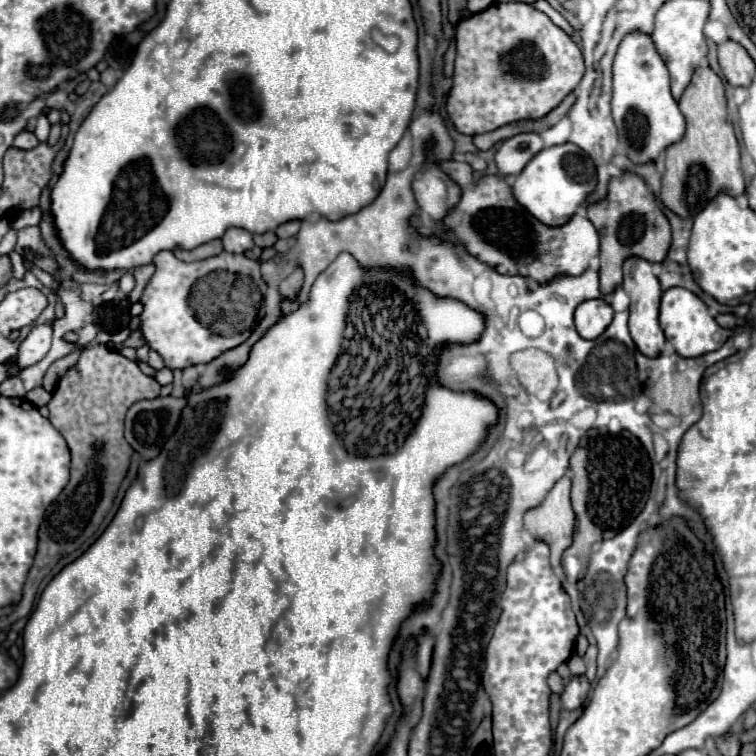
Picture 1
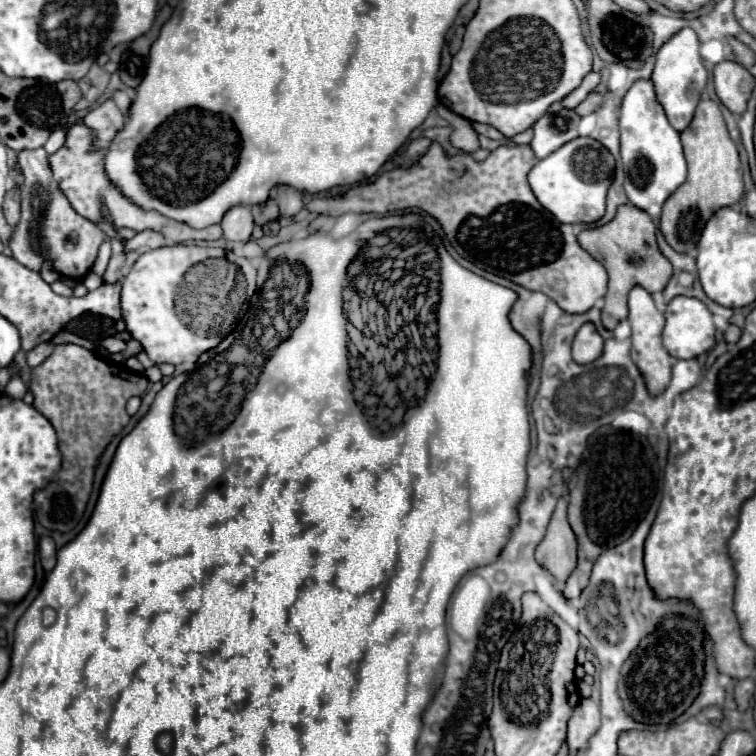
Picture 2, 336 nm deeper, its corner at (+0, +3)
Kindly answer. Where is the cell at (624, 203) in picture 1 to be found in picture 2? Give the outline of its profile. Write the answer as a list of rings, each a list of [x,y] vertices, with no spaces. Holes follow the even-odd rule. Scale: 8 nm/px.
[[[622,204],[614,220],[610,220],[608,224],[580,232],[578,242],[596,260],[600,260],[608,272],[608,292],[604,296],[606,304],[602,308],[602,324],[608,330],[614,330],[614,326],[628,316],[628,292],[632,290],[632,286],[640,284],[648,292],[658,292],[664,290],[672,276],[670,260],[658,250],[656,226],[650,214],[638,210],[638,206],[634,204]]]

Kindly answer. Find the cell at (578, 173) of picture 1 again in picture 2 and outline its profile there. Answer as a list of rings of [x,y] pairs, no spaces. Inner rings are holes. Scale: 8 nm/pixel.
[[[574,138],[574,142],[566,142],[566,146],[560,146],[550,154],[550,158],[542,158],[536,162],[536,166],[528,174],[528,184],[536,196],[536,200],[560,222],[596,222],[604,216],[606,210],[606,192],[612,184],[614,176],[614,158],[612,154],[594,138]]]

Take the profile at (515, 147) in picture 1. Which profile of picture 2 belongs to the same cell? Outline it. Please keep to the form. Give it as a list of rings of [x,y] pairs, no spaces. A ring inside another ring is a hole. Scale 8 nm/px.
[[[560,110],[556,114],[546,114],[534,124],[534,136],[528,144],[536,158],[546,158],[550,152],[578,136],[580,116],[572,110]]]

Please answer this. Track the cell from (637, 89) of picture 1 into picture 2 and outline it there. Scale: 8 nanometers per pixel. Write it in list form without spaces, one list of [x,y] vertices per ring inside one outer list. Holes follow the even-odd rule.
[[[636,80],[622,100],[620,156],[626,174],[626,196],[642,210],[648,210],[650,204],[664,204],[664,200],[686,180],[686,158],[680,134],[670,126],[666,112],[656,98],[652,80]]]

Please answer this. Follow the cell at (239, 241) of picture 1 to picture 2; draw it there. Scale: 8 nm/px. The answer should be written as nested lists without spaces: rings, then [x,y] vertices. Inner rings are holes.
[[[234,206],[226,212],[226,216],[220,222],[224,230],[224,238],[232,242],[248,242],[252,236],[254,220],[248,206]]]

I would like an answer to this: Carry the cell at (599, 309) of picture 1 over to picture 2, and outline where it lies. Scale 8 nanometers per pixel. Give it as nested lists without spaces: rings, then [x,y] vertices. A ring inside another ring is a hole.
[[[586,322],[580,326],[580,330],[576,332],[576,338],[572,342],[572,358],[578,364],[588,364],[592,360],[596,360],[602,354],[602,336],[596,332],[592,322]]]

